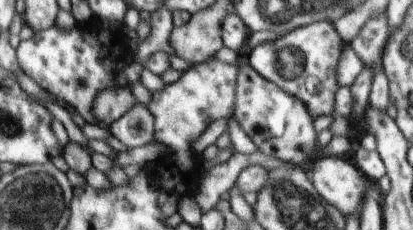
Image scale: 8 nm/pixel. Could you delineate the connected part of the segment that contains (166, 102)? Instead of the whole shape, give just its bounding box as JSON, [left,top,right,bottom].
[145,58,239,168]

